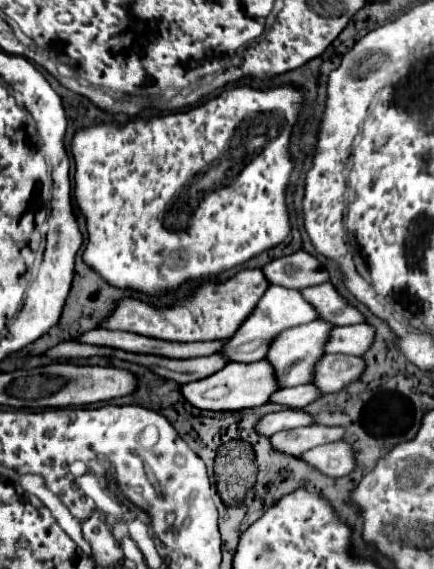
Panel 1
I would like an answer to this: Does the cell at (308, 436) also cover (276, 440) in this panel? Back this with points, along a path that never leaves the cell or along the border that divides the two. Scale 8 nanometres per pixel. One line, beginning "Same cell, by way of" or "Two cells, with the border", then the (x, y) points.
Same cell, by way of (281, 444)

